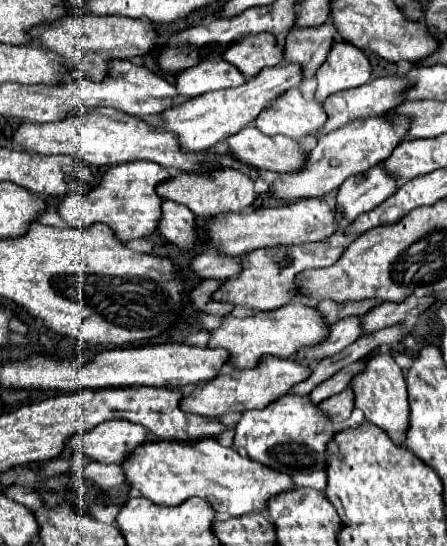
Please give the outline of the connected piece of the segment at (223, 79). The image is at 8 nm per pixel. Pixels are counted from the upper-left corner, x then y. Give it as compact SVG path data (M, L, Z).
M219 59L219 61L201 61L201 65L185 69L177 77L175 87L181 97L191 99L207 91L239 87L243 83L245 83L245 77L241 75L241 71L235 65Z

